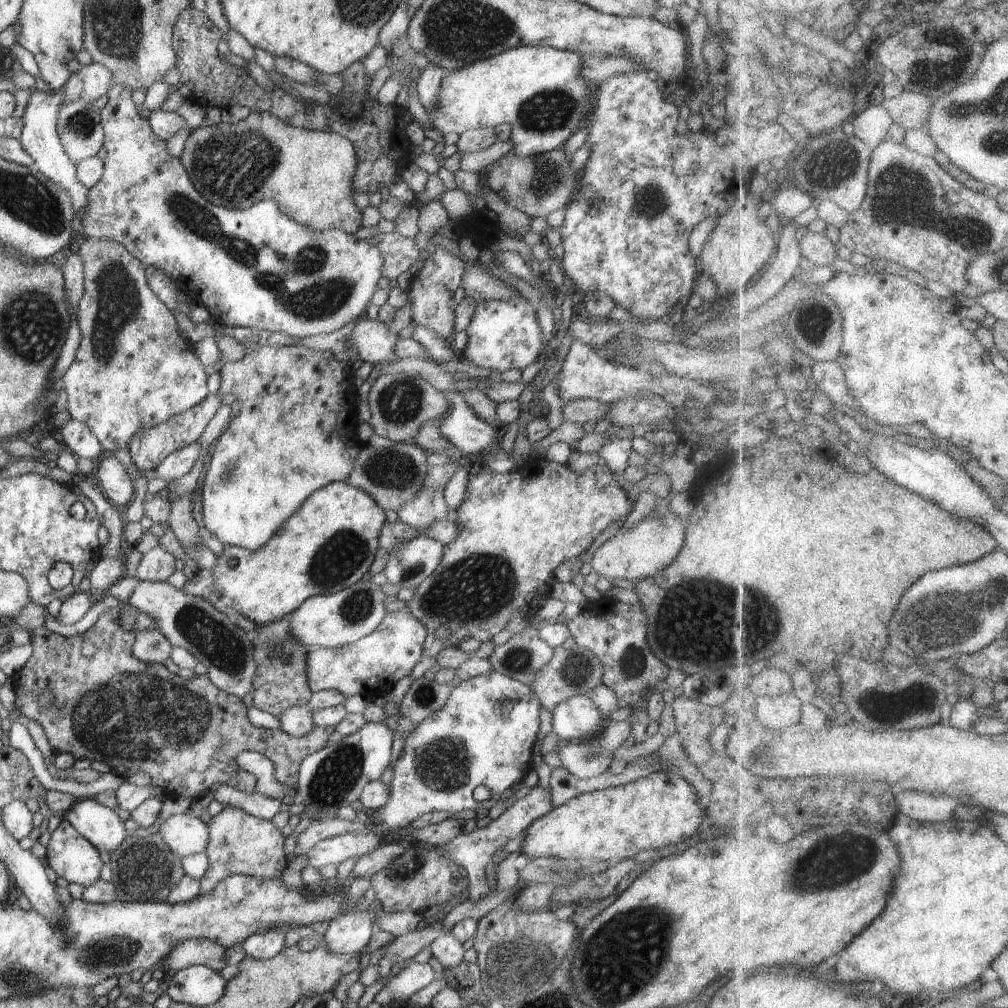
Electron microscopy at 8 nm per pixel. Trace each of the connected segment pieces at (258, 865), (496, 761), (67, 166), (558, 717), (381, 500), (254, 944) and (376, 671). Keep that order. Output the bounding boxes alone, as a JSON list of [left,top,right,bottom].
[[199,807,288,894],[296,671,540,854],[20,90,90,218],[552,695,609,742],[345,442,430,512],[242,926,288,960],[306,609,427,699]]

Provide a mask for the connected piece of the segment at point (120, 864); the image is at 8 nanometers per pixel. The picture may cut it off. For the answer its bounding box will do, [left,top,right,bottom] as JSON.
[109,832,185,901]

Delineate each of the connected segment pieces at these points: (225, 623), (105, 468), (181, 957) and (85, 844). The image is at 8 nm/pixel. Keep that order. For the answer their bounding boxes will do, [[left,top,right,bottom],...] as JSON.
[[129,581,256,699],[94,453,134,505],[151,939,227,971],[46,819,102,887]]

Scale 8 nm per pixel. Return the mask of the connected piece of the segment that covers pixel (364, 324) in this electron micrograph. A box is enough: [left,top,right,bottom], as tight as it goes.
[350,315,400,364]

